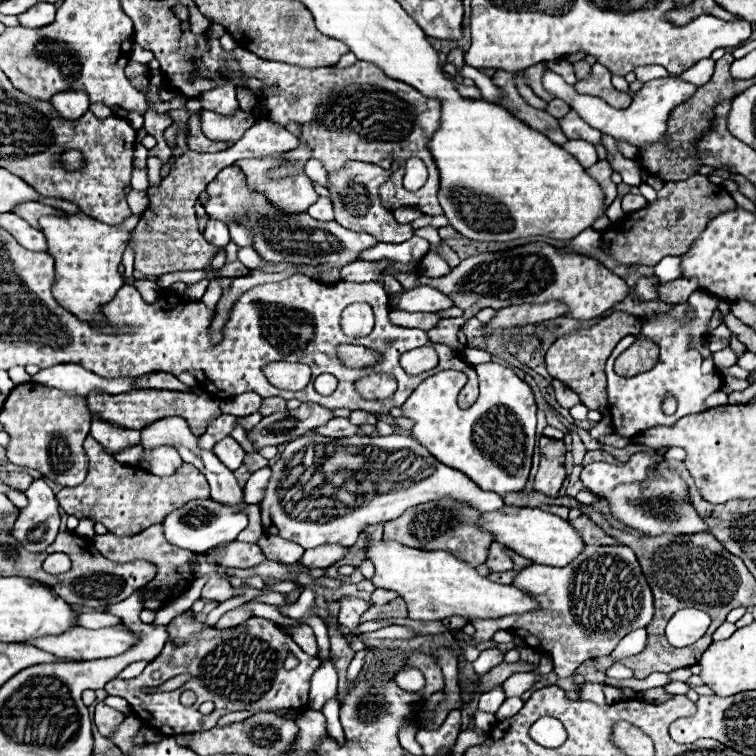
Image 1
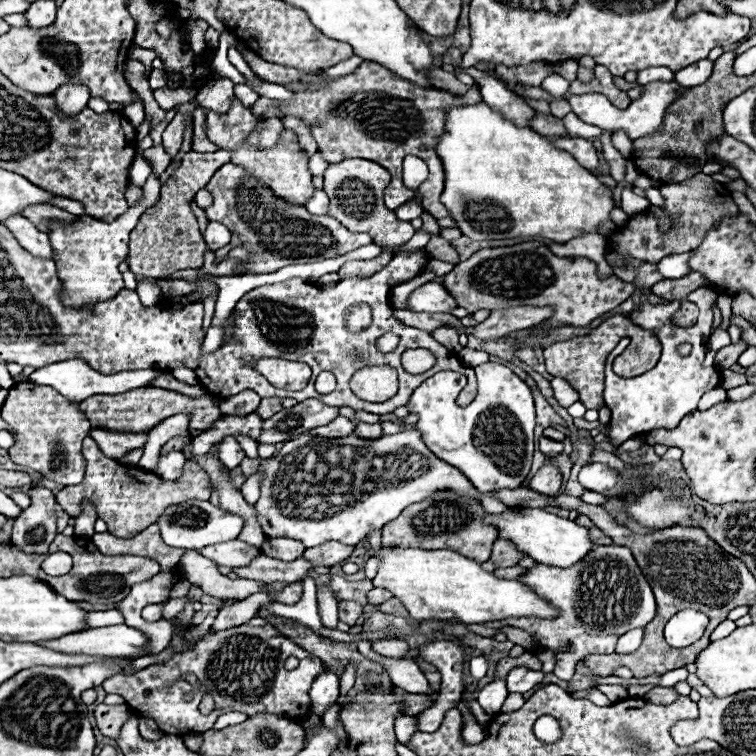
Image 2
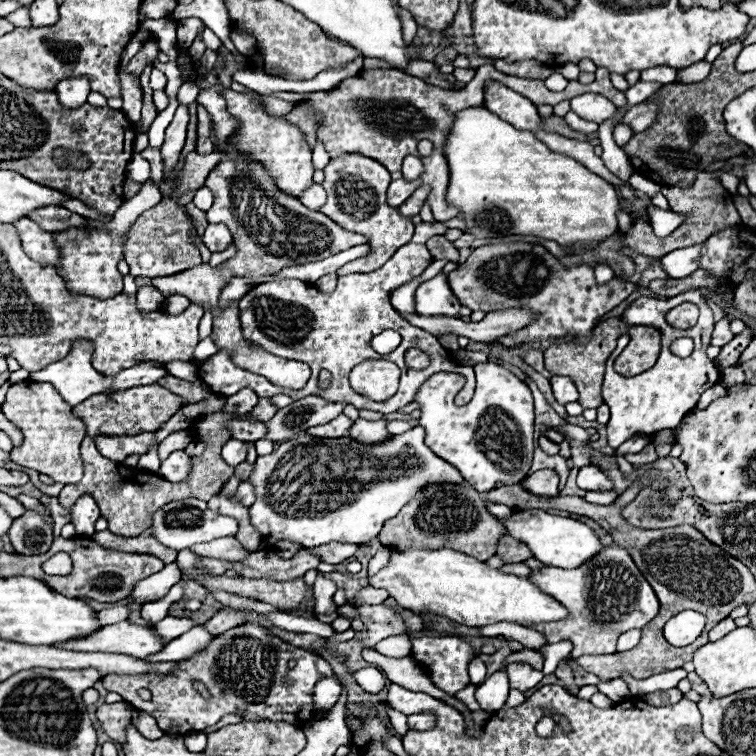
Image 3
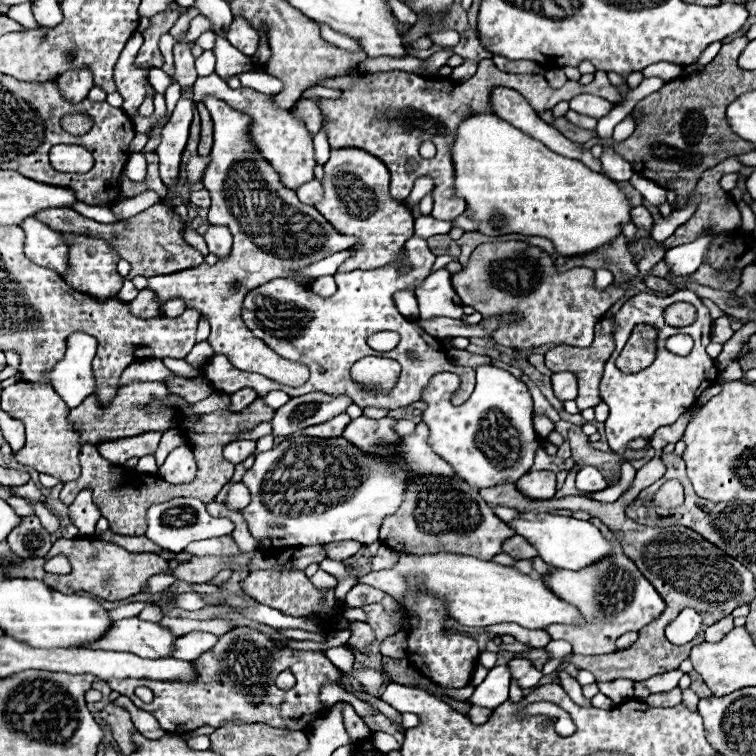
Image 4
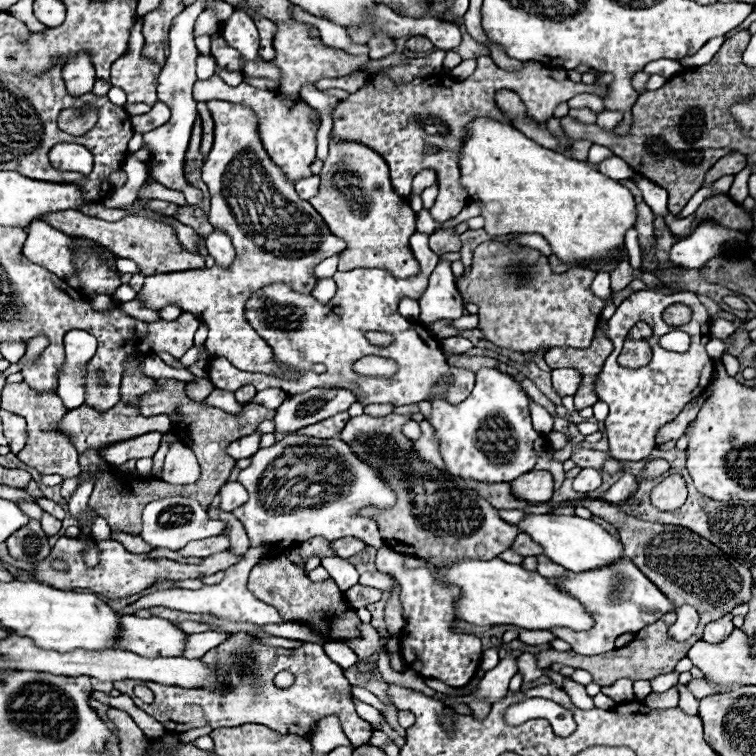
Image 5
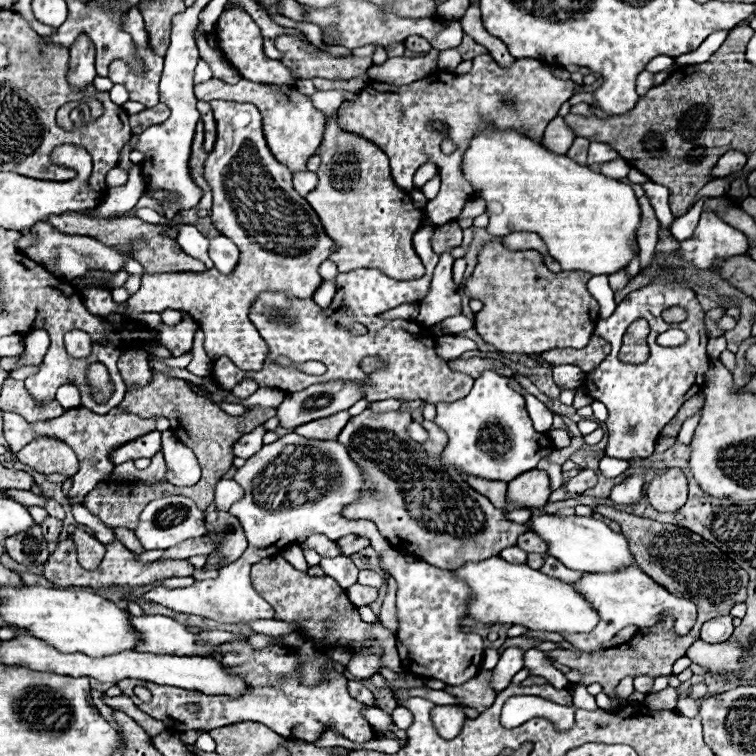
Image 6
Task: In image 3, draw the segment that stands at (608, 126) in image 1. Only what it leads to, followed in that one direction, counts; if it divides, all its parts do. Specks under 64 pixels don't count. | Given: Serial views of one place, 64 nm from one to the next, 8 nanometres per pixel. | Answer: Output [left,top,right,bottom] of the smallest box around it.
[544,71,656,132]

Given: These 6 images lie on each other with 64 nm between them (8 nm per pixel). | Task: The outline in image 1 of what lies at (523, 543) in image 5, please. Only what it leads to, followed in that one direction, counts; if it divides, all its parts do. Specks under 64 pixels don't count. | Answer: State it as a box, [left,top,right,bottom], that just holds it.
[486,542,514,572]

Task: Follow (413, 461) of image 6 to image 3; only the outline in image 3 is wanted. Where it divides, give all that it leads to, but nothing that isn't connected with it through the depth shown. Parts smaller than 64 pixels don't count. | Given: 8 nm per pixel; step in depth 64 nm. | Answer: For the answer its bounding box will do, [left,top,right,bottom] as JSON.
[348,418,506,560]

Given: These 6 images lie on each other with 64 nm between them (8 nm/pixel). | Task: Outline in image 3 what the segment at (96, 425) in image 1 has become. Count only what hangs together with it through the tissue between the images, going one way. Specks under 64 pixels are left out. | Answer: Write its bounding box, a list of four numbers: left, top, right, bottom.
[94,432,156,464]

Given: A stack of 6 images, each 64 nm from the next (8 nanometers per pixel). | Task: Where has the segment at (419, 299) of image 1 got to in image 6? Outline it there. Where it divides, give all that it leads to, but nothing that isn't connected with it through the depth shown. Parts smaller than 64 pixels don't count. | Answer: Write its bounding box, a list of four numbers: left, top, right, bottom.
[416,250,460,326]

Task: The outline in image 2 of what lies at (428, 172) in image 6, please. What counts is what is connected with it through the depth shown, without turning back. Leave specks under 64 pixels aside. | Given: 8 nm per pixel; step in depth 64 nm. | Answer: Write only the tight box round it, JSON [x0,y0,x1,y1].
[396,198,424,220]

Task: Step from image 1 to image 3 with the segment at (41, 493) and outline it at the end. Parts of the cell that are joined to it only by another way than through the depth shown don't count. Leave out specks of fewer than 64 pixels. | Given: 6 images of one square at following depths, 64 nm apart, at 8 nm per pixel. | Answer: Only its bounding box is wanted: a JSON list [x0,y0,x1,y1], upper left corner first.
[8,510,54,556]

